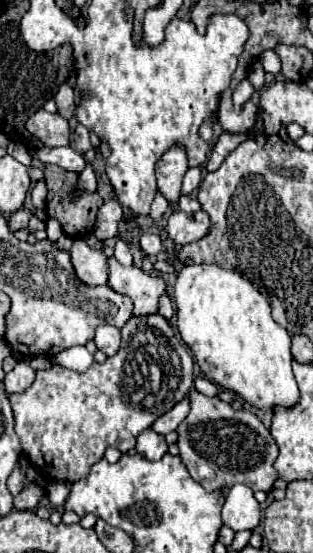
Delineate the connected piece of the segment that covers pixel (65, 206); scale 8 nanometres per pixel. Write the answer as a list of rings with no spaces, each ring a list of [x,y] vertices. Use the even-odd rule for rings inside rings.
[[[43,164],[45,182],[49,188],[47,194],[47,214],[55,218],[63,232],[69,238],[89,236],[95,228],[97,210],[103,204],[103,198],[95,194],[81,194],[81,198],[71,200],[69,190],[75,186],[77,174],[63,170],[55,164]]]

